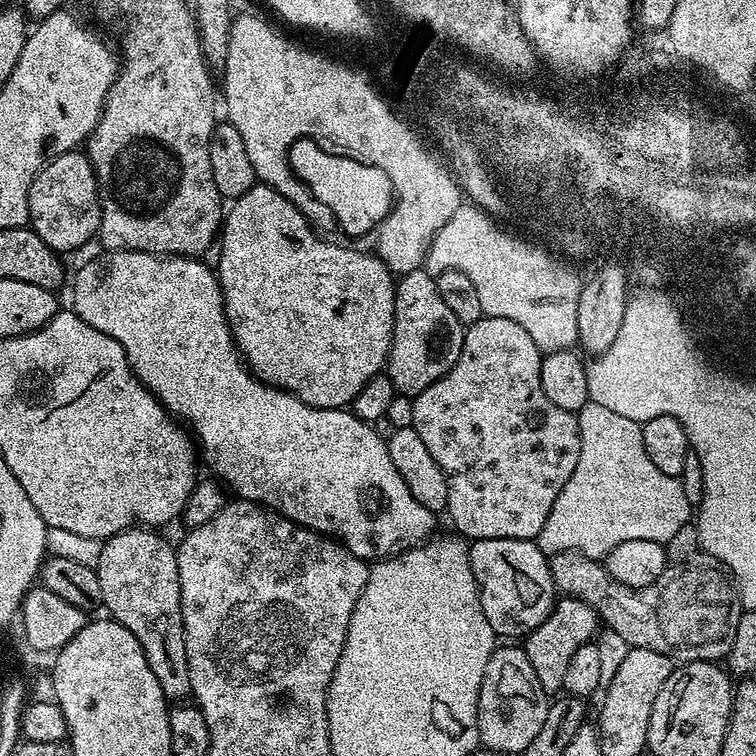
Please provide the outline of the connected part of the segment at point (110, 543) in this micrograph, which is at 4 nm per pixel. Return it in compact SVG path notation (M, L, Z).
M137 526L109 536L103 541L95 571L101 583L100 599L103 607L108 607L107 615L138 638L138 646L142 646L142 654L146 654L146 662L150 662L164 697L169 702L184 702L191 697L192 687L182 626L178 558L174 544L156 532L159 531L148 526Z

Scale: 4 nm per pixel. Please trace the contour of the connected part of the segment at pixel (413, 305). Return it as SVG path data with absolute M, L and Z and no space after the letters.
M423 267L403 273L396 280L394 330L386 365L386 375L392 379L397 393L415 397L416 393L426 390L426 386L446 375L454 362L458 362L464 329L465 325L454 318L454 310L442 302L435 276L425 272Z

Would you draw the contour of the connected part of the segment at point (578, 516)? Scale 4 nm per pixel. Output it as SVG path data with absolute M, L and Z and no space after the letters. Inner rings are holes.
M591 402L582 405L575 418L580 435L578 466L574 466L574 474L570 474L566 486L562 486L562 494L554 498L550 518L546 518L546 526L542 526L540 535L535 539L546 557L551 558L559 552L581 552L584 556L604 558L614 550L614 546L622 546L622 542L666 542L688 525L694 516L694 505L686 498L686 490L682 490L677 477L662 474L662 470L650 462L646 442L642 442L641 421L631 420L607 406Z

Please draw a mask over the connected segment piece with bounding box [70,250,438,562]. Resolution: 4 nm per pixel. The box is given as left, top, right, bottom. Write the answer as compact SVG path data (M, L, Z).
M104 250L101 253L101 256L86 261L77 270L76 277L73 280L71 277L71 311L78 313L82 322L94 326L94 330L102 330L102 334L110 334L110 338L117 340L126 354L129 366L132 367L132 373L156 395L157 400L163 404L165 410L181 421L189 420L196 427L194 436L198 441L203 463L204 460L208 463L209 470L213 472L209 473L217 481L223 482L229 489L232 487L239 499L254 500L257 504L263 504L265 508L280 513L288 520L293 520L294 523L309 528L311 532L319 532L321 536L330 536L333 540L339 540L358 559L365 562L371 561L375 556L380 558L399 556L401 552L407 552L409 548L425 543L429 534L432 534L428 532L432 532L436 528L437 513L431 512L426 506L422 506L422 502L418 502L418 498L414 498L414 494L410 494L410 486L406 486L402 474L398 474L394 462L390 462L387 439L383 435L380 437L372 429L375 427L369 421L360 420L350 410L315 408L309 404L303 404L300 399L291 396L283 388L274 388L252 375L248 365L244 362L244 357L241 356L236 348L236 343L232 340L232 331L224 313L224 299L220 293L219 279L209 265L207 268L203 264L203 259L154 252L125 252L123 250Z

